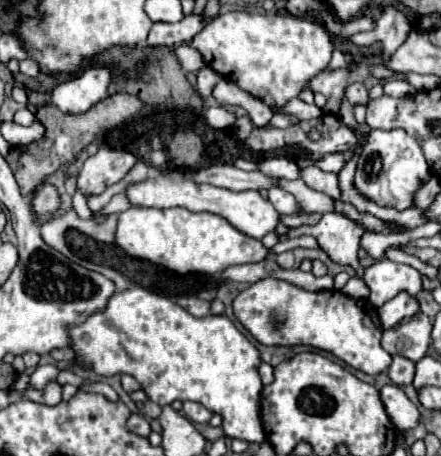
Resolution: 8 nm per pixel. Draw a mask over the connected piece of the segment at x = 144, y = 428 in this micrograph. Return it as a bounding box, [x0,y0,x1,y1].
[127,414,151,436]

